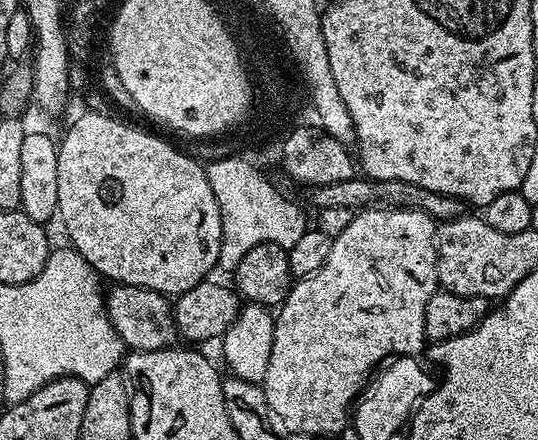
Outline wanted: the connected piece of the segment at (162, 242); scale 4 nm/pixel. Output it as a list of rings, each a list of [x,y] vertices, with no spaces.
[[[85,113],[70,128],[66,131],[66,136],[60,139],[58,143],[58,164],[56,165],[56,189],[58,190],[58,214],[57,218],[62,219],[62,223],[66,226],[66,235],[68,238],[69,246],[73,247],[74,250],[79,251],[83,257],[86,258],[92,266],[94,266],[95,271],[98,272],[99,276],[103,280],[111,279],[109,282],[111,284],[117,285],[119,283],[127,283],[128,285],[136,285],[137,287],[143,287],[144,289],[152,289],[153,291],[158,291],[161,295],[167,297],[177,297],[183,295],[188,289],[192,289],[197,283],[203,282],[207,278],[206,275],[210,270],[215,270],[218,267],[218,258],[220,257],[220,241],[222,240],[222,222],[220,221],[220,205],[216,205],[216,193],[212,193],[212,185],[208,185],[208,177],[206,176],[205,166],[200,162],[197,163],[190,155],[185,155],[182,151],[177,151],[170,143],[165,143],[158,135],[149,135],[146,131],[141,131],[138,127],[129,127],[126,123],[121,123],[118,119],[113,119],[110,113]]]

